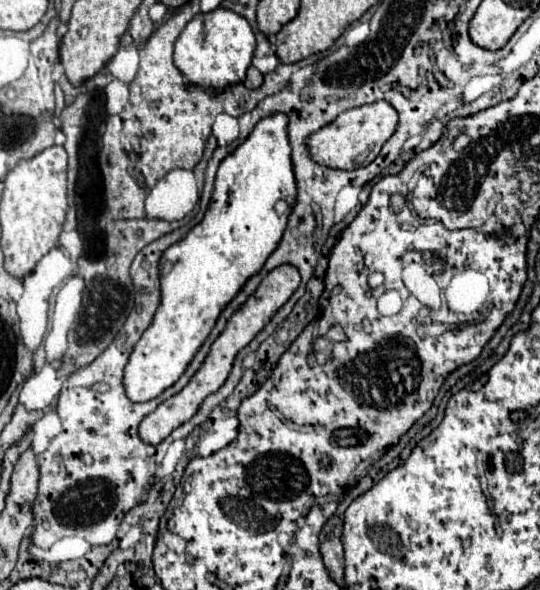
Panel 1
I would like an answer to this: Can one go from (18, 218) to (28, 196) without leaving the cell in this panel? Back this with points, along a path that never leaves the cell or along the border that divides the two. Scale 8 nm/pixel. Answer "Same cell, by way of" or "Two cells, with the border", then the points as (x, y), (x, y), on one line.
Same cell, by way of (23, 205)

